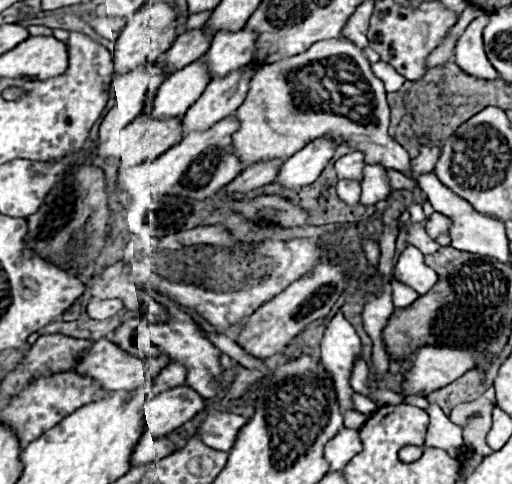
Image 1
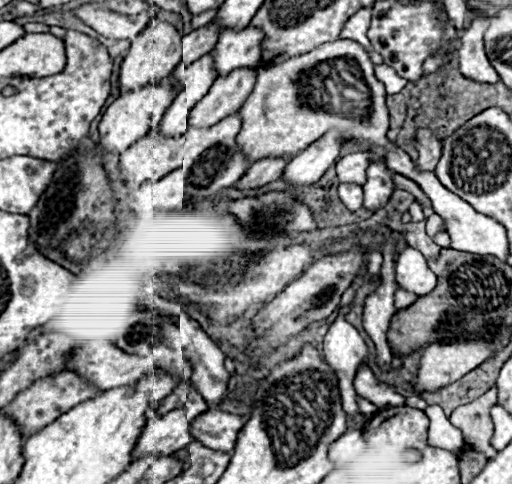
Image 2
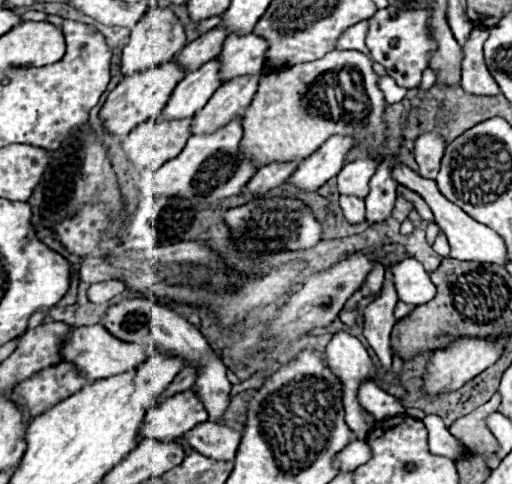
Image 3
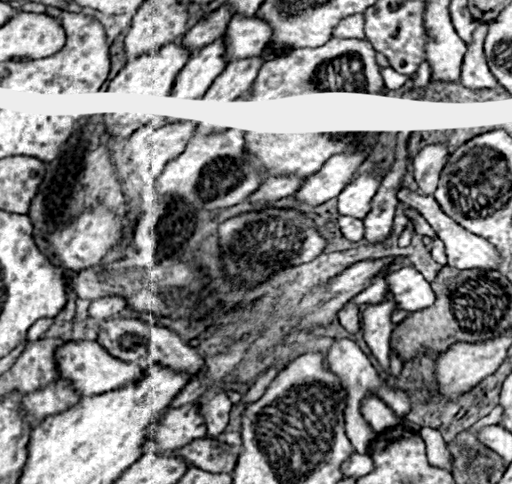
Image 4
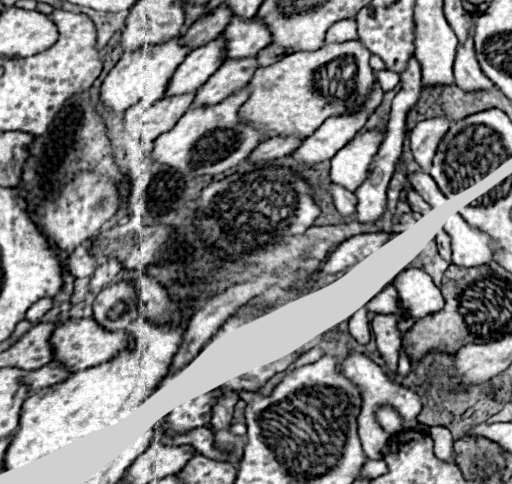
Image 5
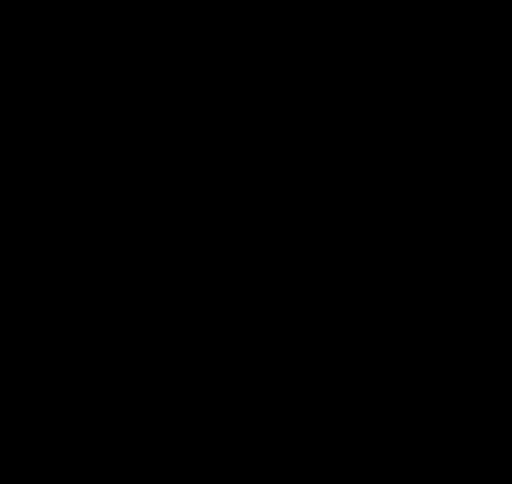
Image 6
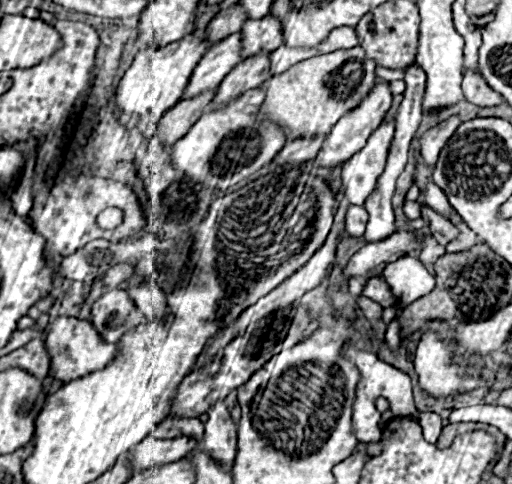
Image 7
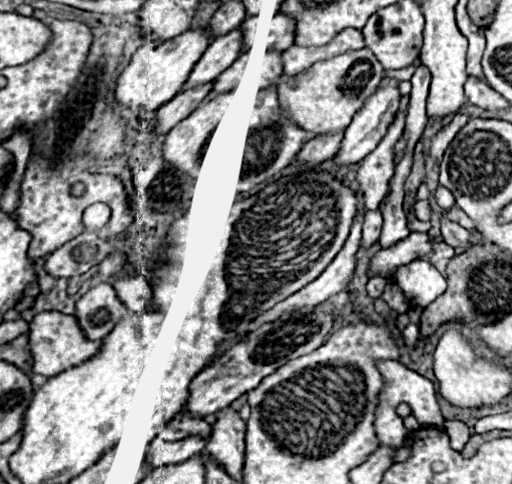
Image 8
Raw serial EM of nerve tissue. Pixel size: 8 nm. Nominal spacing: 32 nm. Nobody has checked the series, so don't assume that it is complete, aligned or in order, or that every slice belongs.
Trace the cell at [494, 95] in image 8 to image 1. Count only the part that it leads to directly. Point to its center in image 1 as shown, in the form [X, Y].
[471, 57]

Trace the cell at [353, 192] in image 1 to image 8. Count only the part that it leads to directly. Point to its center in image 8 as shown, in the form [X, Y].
[372, 229]

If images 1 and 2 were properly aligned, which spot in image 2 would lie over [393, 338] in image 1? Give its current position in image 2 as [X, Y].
[394, 340]

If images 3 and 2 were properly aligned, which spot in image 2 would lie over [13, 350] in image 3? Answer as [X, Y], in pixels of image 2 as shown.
[14, 361]

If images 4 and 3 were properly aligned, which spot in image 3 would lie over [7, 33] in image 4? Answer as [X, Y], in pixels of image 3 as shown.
[7, 40]

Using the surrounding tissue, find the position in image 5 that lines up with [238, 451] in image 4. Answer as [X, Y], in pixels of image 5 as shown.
[244, 444]

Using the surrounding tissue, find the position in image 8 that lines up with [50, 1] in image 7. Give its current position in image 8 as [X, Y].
[45, 0]

